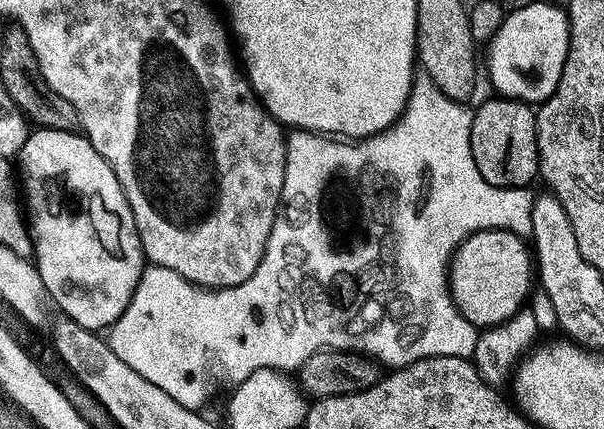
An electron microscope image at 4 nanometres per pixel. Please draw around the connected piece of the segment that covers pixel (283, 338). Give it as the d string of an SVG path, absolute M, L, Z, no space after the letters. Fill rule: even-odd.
M423 72L414 73L413 83L411 84L411 92L409 93L409 99L405 105L405 110L400 114L393 123L392 126L388 126L383 132L373 134L369 138L362 138L357 141L338 140L333 136L326 136L323 134L315 134L312 130L293 130L285 139L285 171L283 172L283 188L281 189L281 204L277 212L277 219L275 224L271 228L271 236L267 240L265 245L265 251L263 252L263 260L259 260L259 266L255 268L255 272L247 280L243 280L243 284L238 286L231 286L228 288L210 288L207 286L196 286L194 282L189 282L183 276L179 276L179 272L171 272L171 268L163 268L162 266L155 266L152 264L146 265L141 272L141 278L137 281L137 287L135 292L131 296L131 300L127 304L127 308L118 316L116 322L113 323L111 329L107 334L107 341L110 348L115 352L115 356L119 356L119 360L123 360L123 364L127 364L131 368L135 368L135 372L139 372L139 376L143 376L143 380L151 380L151 384L155 384L155 388L163 388L163 392L167 392L167 396L171 396L171 400L175 400L179 404L183 404L183 408L188 410L200 411L201 405L208 400L213 394L213 389L217 386L217 378L221 382L233 382L232 384L239 384L243 380L247 380L249 374L253 374L256 370L279 370L282 372L296 371L300 366L313 355L316 350L352 350L354 354L364 354L367 358L372 358L374 362L380 364L385 368L400 368L407 366L411 362L417 362L421 358L434 358L435 356L459 356L460 358L472 359L475 352L475 344L477 343L477 336L479 333L478 327L473 326L468 320L461 315L457 306L453 302L453 295L449 293L449 276L443 276L443 264L449 264L449 262L443 262L447 260L447 252L451 252L449 248L451 246L458 246L460 242L465 238L469 238L476 232L476 230L509 230L512 234L519 234L522 236L529 236L532 232L532 204L534 195L528 194L530 191L525 188L510 188L507 186L492 186L487 184L487 180L483 180L483 176L479 172L479 168L475 168L475 160L471 156L471 120L473 119L473 110L468 105L451 100L447 96L443 96L443 92L439 92L439 88L435 88L435 80L431 80L431 76L427 76ZM365 158L373 158L373 198L369 198L369 210L365 210L365 214L369 214L369 218L365 218L365 222L369 222L369 238L365 238L365 242L361 242L361 246L353 246L353 250L333 250L333 246L325 246L325 230L321 230L321 218L309 218L309 202L317 202L317 194L321 194L321 182L325 182L325 178L329 178L336 171L357 170L357 166L361 166L361 162L365 162ZM387 252L393 252L393 256L389 256L389 260L397 260L398 270L398 291L405 296L403 300L395 300L396 304L393 304L391 300L391 294L389 294L390 288L385 288L379 284L379 260L387 260Z

